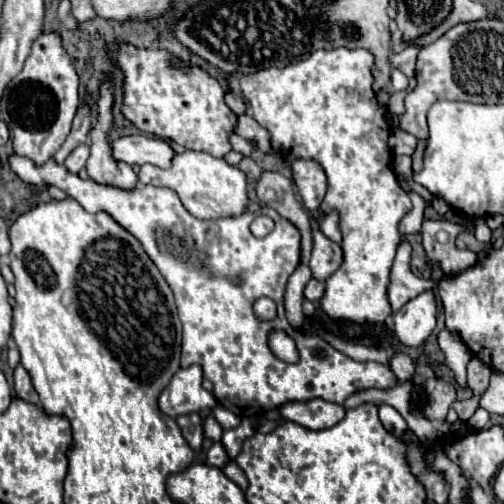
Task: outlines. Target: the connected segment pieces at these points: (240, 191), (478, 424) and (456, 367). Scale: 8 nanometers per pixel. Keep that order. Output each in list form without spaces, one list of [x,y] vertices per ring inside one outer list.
[[[187,150],[179,152],[173,160],[173,166],[163,170],[153,164],[143,164],[139,172],[139,182],[153,184],[153,186],[167,186],[175,190],[187,208],[199,220],[211,218],[235,218],[249,210],[249,194],[247,194],[247,176],[237,166],[227,164],[223,158],[213,158],[207,152]]]
[[[479,408],[469,420],[469,426],[471,428],[475,428],[475,430],[481,430],[481,428],[485,428],[487,426],[487,422],[489,422],[489,414],[483,410],[483,408]]]
[[[443,330],[437,340],[439,340],[439,348],[445,352],[445,358],[447,358],[449,368],[451,368],[451,370],[455,372],[455,376],[457,376],[457,382],[459,382],[461,386],[467,386],[465,368],[467,368],[467,362],[469,362],[469,354],[467,354],[465,344],[461,344],[459,340],[455,340],[447,330]]]

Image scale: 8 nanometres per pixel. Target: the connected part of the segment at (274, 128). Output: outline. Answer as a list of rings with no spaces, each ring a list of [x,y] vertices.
[[[317,50],[307,60],[289,64],[283,68],[265,68],[253,74],[241,76],[241,94],[245,98],[251,116],[265,128],[271,136],[271,148],[275,156],[283,160],[287,168],[297,158],[315,160],[327,176],[327,194],[321,210],[329,214],[335,210],[339,214],[339,230],[343,234],[343,264],[325,280],[325,294],[319,306],[335,320],[351,320],[357,324],[383,324],[391,314],[391,304],[387,300],[389,270],[401,244],[401,218],[411,210],[411,200],[401,188],[393,166],[391,148],[387,138],[391,126],[387,122],[387,108],[377,100],[373,90],[373,62],[375,56],[369,50]]]

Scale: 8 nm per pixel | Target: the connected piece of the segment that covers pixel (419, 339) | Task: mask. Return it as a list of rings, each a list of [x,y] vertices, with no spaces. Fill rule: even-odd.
[[[427,290],[395,314],[395,334],[405,348],[417,348],[433,332],[437,320],[435,292]]]

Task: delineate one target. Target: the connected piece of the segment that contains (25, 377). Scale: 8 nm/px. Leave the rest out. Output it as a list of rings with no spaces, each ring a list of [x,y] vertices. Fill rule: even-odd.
[[[23,366],[15,368],[15,396],[29,404],[39,404],[39,396],[37,396],[37,392],[29,380],[29,374],[25,372]]]

